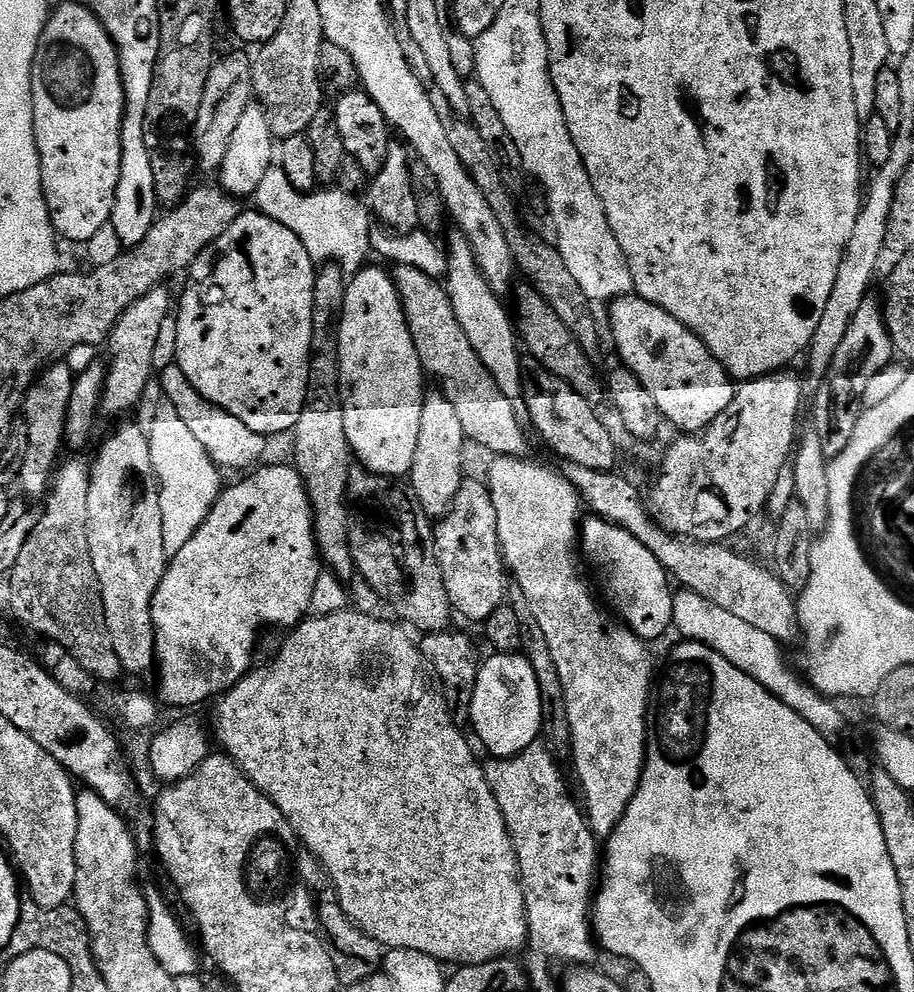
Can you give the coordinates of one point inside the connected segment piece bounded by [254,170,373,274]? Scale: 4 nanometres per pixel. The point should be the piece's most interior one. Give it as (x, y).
(334, 226)

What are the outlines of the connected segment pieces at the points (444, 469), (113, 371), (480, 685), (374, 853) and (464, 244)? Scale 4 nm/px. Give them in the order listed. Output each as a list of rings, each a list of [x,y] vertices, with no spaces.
[[[429,391],[422,406],[422,426],[418,426],[418,450],[414,450],[410,473],[410,487],[414,490],[425,516],[443,518],[451,510],[460,484],[466,478],[464,444],[466,445],[466,437],[462,430],[462,421],[454,411],[454,406],[450,406],[443,392]]]
[[[164,286],[155,288],[135,300],[112,327],[112,335],[106,341],[106,349],[112,355],[112,361],[106,364],[107,376],[99,407],[104,416],[120,416],[130,411],[143,398],[154,376],[154,346],[157,345],[158,330],[161,329],[162,320],[174,308],[174,296],[172,300],[166,289]]]
[[[492,654],[480,666],[480,673],[474,686],[472,699],[472,715],[470,728],[476,731],[478,739],[484,743],[484,748],[492,758],[517,756],[522,750],[531,748],[541,735],[542,694],[538,690],[538,678],[534,678],[534,670],[527,656],[523,654]]]
[[[355,610],[330,614],[329,616],[312,616],[311,618],[301,620],[295,628],[291,629],[285,635],[288,637],[281,642],[280,649],[276,652],[276,657],[269,664],[264,664],[261,668],[259,666],[253,667],[247,676],[242,677],[229,692],[225,692],[223,696],[215,701],[215,743],[217,740],[224,747],[221,749],[223,749],[227,756],[252,779],[257,790],[262,794],[266,794],[270,798],[270,802],[274,802],[274,806],[278,806],[278,810],[282,810],[286,822],[290,822],[290,826],[296,832],[296,840],[299,843],[304,843],[301,845],[307,851],[315,854],[317,862],[328,873],[328,877],[332,879],[332,885],[334,886],[336,897],[342,906],[342,910],[346,910],[348,917],[363,932],[370,934],[370,938],[374,938],[379,944],[383,944],[385,949],[401,948],[402,950],[418,950],[418,954],[430,954],[430,958],[441,961],[445,965],[452,964],[451,966],[481,964],[482,962],[490,962],[491,960],[507,957],[509,954],[520,954],[516,952],[525,951],[528,948],[528,915],[526,914],[526,905],[524,905],[524,887],[520,885],[518,858],[514,850],[514,842],[508,833],[506,818],[502,814],[502,810],[498,806],[498,802],[486,782],[486,774],[484,773],[481,761],[476,761],[476,756],[472,753],[472,748],[468,745],[467,738],[460,733],[463,731],[458,727],[452,713],[448,711],[448,704],[444,700],[444,693],[438,687],[437,681],[434,679],[433,673],[430,671],[429,665],[424,659],[424,655],[420,653],[417,641],[415,639],[412,641],[407,636],[409,633],[399,623],[396,624],[391,624],[388,620],[379,620],[376,616],[367,616],[364,612],[355,612]]]
[[[459,230],[453,233],[448,244],[446,240],[448,254],[446,287],[450,302],[454,306],[454,318],[458,318],[458,326],[462,326],[466,338],[470,338],[470,346],[474,346],[478,358],[482,358],[482,366],[490,370],[502,394],[506,394],[506,398],[513,402],[519,401],[524,394],[524,373],[522,359],[520,360],[522,348],[518,343],[518,332],[514,327],[513,317],[509,309],[508,312],[504,309],[505,301],[497,296],[490,282],[486,282],[476,261],[474,250],[468,239],[464,237],[464,233]]]

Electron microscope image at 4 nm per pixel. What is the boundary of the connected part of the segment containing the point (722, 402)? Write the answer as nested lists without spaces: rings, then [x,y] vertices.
[[[629,294],[619,296],[611,301],[612,308],[612,336],[616,339],[616,348],[620,351],[623,367],[628,368],[634,374],[638,374],[638,382],[654,394],[658,402],[658,410],[663,414],[669,425],[673,424],[684,434],[699,434],[718,418],[726,410],[726,406],[732,404],[736,396],[737,385],[734,383],[728,371],[716,361],[714,354],[702,341],[695,336],[678,318],[666,314],[657,304],[646,302],[641,296]]]

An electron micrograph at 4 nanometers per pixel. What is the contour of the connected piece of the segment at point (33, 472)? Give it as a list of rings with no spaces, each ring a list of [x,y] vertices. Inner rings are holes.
[[[64,362],[49,364],[32,381],[32,388],[24,398],[22,420],[28,425],[30,446],[26,462],[22,465],[19,487],[24,488],[25,497],[40,496],[47,490],[52,480],[52,471],[60,460],[60,451],[66,448],[67,412],[70,410],[70,396],[76,380],[73,370],[71,372],[66,365]]]

